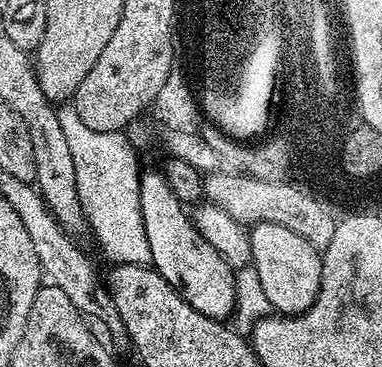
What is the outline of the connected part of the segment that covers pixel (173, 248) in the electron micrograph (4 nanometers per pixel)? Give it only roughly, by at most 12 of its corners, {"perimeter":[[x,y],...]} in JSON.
{"perimeter":[[163,171],[140,177],[155,268],[198,314],[227,321],[236,272]]}

